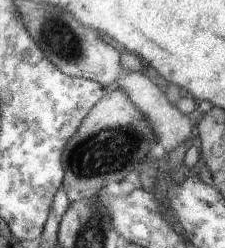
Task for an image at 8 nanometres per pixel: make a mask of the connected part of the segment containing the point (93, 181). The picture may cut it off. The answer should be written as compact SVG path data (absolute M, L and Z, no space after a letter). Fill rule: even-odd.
M116 89L101 97L101 100L87 112L77 132L67 140L61 162L63 162L62 187L70 195L105 188L111 182L135 179L139 166L147 162L150 151L159 152L157 136L147 124L141 110L129 100L123 90Z

